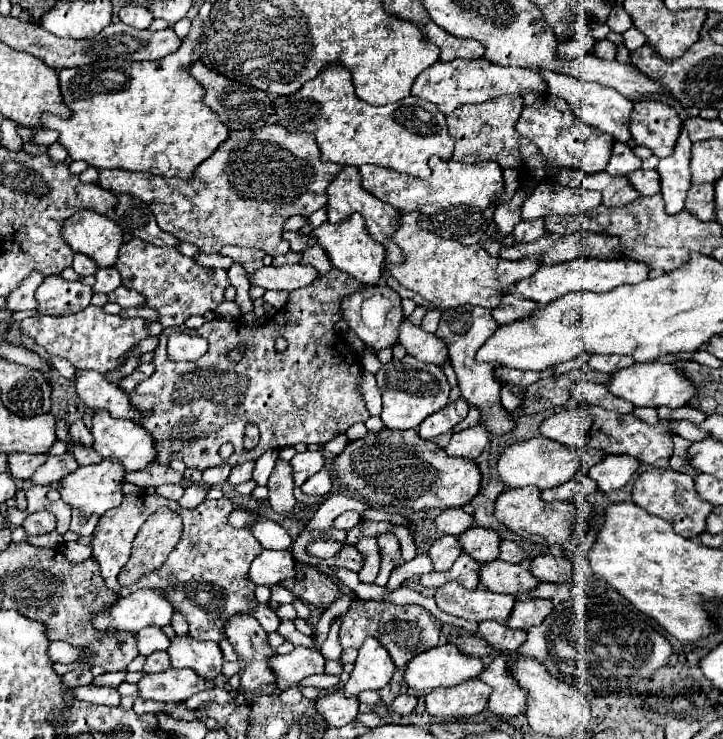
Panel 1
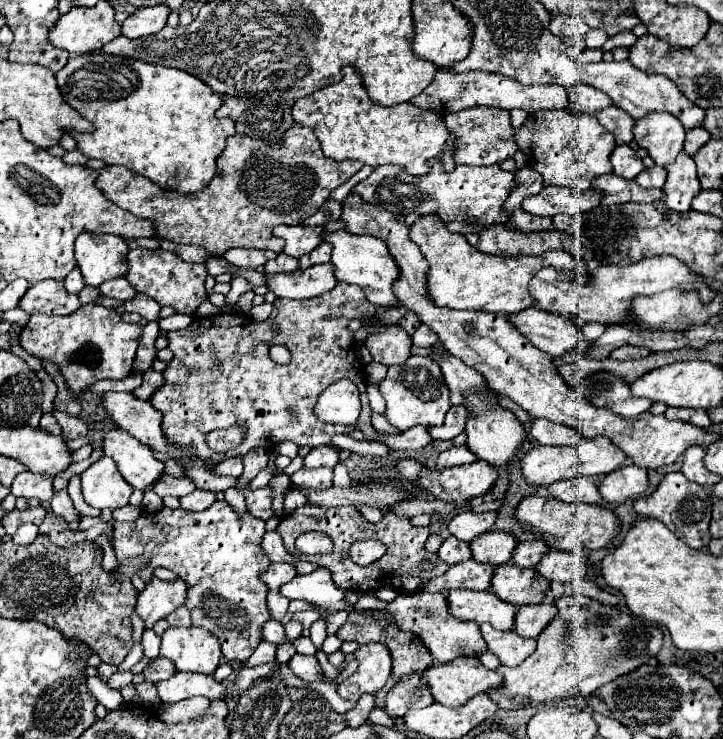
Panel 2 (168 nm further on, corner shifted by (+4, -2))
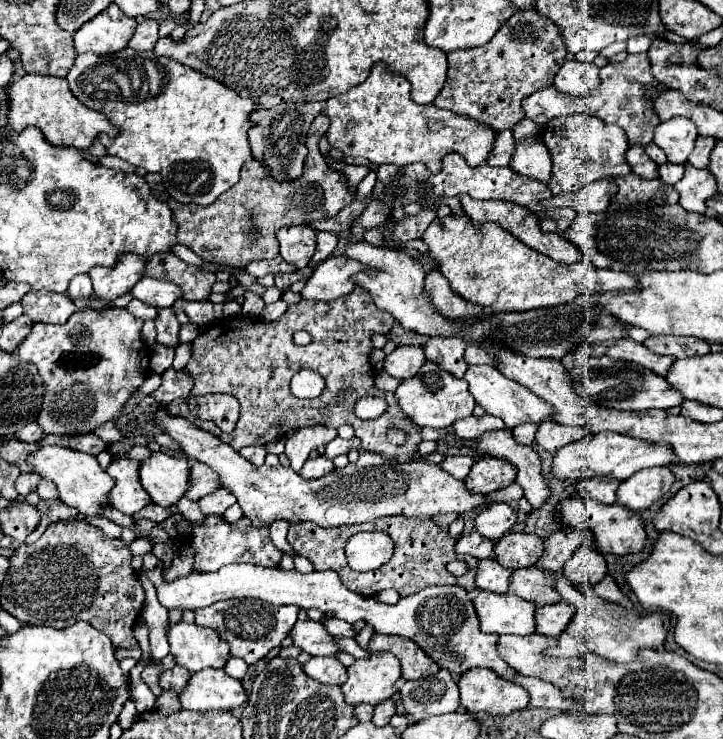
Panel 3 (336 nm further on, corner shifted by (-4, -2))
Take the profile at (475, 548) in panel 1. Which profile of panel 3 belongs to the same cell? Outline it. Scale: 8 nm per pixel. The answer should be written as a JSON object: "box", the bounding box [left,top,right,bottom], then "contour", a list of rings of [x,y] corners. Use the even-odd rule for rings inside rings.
{"box":[496,532,544,570],"contour":[[[508,532],[496,540],[496,560],[510,570],[534,566],[544,552],[544,542],[536,534]]]}

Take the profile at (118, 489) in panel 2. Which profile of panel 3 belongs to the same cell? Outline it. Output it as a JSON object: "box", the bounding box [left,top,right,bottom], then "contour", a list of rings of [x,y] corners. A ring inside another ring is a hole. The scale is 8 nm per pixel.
{"box":[106,458,150,514],"contour":[[[122,458],[114,460],[106,470],[116,480],[116,486],[110,492],[110,506],[124,514],[136,514],[150,504],[150,496],[138,478],[138,466],[138,460]]]}

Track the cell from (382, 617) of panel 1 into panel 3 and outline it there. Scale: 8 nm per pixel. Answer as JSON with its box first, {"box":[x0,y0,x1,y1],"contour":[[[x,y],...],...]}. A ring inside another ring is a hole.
{"box":[368,634,440,680],"contour":[[[374,634],[368,644],[368,652],[392,652],[402,664],[404,680],[426,678],[440,670],[440,666],[432,658],[426,658],[426,654],[422,654],[422,650],[412,640],[402,636]]]}

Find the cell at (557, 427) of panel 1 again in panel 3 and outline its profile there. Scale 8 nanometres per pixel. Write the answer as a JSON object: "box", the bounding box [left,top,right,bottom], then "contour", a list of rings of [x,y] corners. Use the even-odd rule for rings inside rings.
{"box":[536,422,586,454],"contour":[[[542,422],[536,432],[536,444],[542,446],[544,450],[556,454],[562,446],[566,446],[570,442],[578,442],[584,436],[586,436],[584,428],[562,426],[558,422]]]}

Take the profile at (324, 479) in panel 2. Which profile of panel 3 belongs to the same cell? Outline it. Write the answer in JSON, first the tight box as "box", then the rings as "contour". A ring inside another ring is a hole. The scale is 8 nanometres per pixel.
{"box":[298,456,334,480],"contour":[[[318,456],[318,458],[310,458],[306,460],[306,464],[302,466],[302,470],[298,472],[302,478],[312,480],[312,478],[320,478],[324,474],[328,474],[330,470],[334,470],[332,460],[328,460],[326,456]]]}

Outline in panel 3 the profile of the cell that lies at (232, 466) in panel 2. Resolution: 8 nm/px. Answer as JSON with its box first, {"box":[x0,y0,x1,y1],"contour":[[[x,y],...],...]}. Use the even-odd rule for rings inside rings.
{"box":[240,448,266,466],"contour":[[[242,448],[240,450],[240,454],[248,460],[248,462],[252,462],[254,466],[262,466],[264,464],[264,458],[266,458],[266,448]]]}

